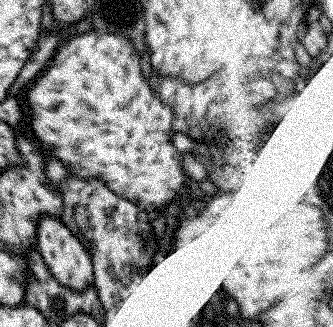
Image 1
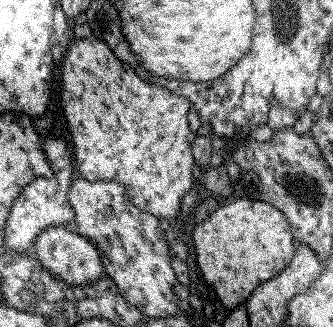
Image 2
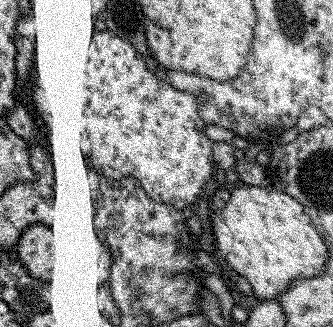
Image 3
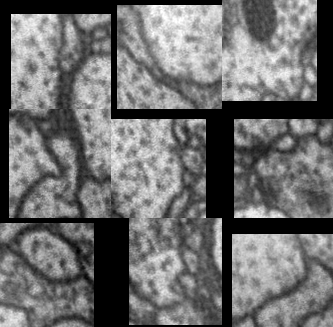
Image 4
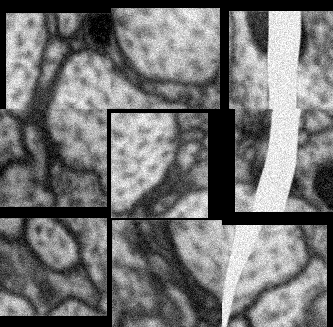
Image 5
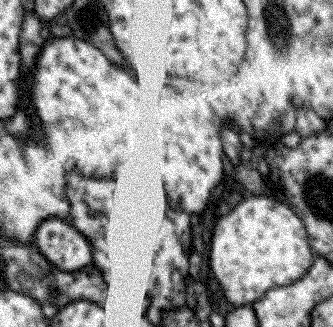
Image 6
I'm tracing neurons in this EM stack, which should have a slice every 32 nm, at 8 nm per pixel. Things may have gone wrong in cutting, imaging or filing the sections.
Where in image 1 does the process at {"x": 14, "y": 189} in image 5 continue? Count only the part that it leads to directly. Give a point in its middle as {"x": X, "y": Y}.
{"x": 23, "y": 191}

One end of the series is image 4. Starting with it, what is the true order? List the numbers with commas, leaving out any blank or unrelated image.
4, 2, 6, 5, 3, 1

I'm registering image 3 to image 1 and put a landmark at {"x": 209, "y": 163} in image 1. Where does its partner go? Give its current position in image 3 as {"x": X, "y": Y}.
{"x": 243, "y": 156}

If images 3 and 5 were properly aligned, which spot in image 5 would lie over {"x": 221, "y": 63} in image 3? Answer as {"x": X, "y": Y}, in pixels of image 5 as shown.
{"x": 201, "y": 69}

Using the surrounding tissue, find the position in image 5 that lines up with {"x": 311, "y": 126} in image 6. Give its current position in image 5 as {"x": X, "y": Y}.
{"x": 320, "y": 123}

